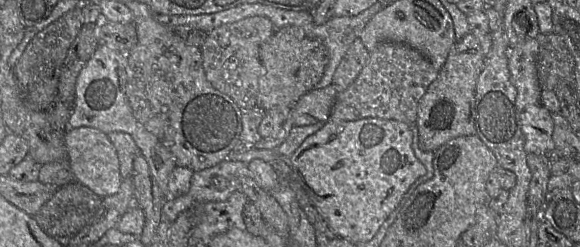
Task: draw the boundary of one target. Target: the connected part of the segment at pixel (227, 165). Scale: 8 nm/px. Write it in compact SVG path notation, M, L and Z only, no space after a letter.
M224 160L213 167L194 172L187 194L168 198L163 206L163 220L172 223L184 211L195 209L201 203L225 201L238 189L238 178L254 178L248 163Z

